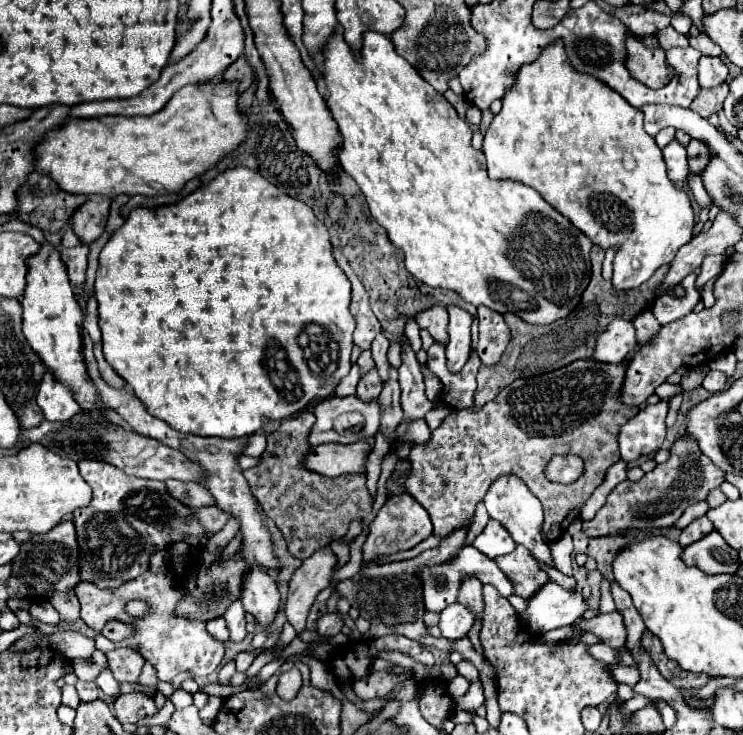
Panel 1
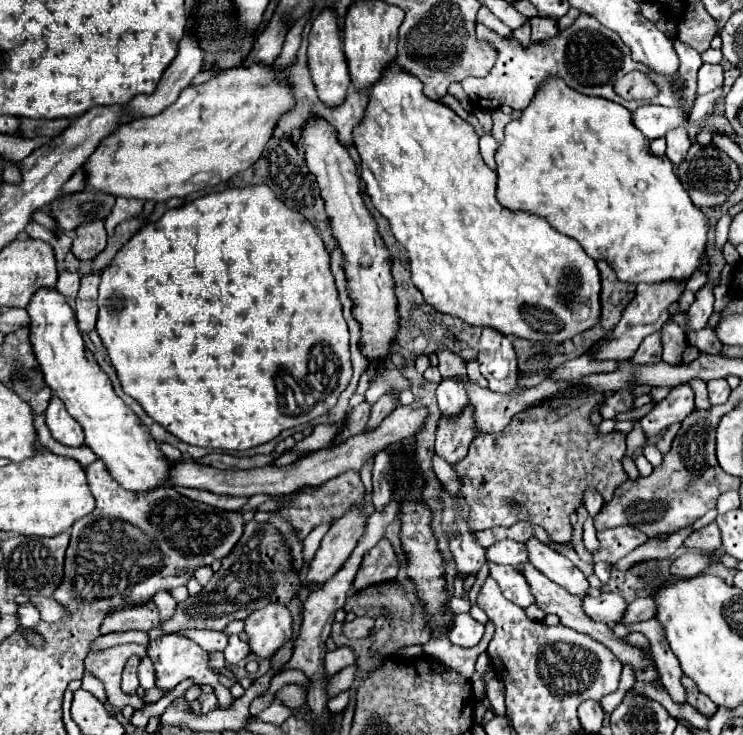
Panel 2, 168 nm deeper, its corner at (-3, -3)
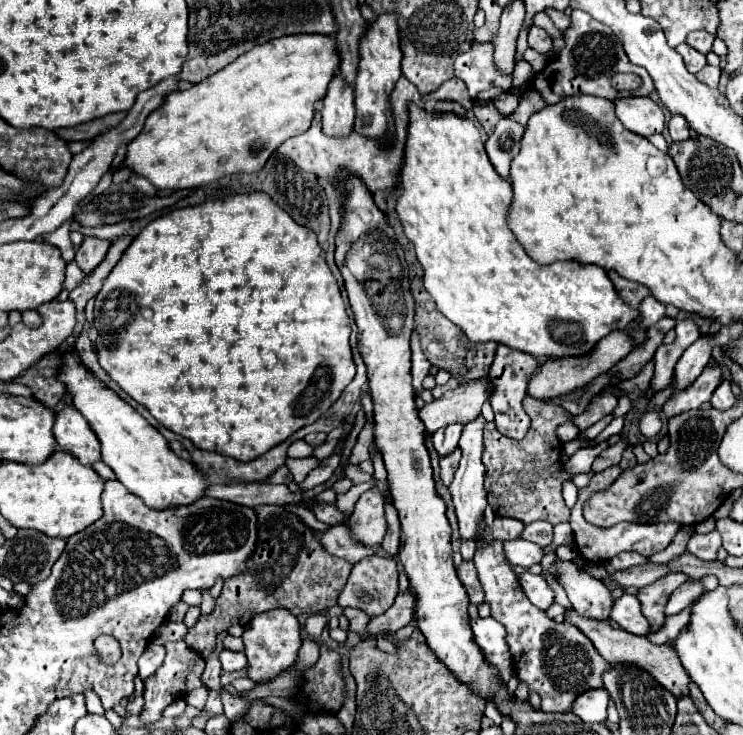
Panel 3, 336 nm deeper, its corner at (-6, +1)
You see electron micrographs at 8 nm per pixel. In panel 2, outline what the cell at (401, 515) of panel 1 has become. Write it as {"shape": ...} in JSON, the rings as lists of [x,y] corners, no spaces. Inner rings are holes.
{"shape":[[[387,538],[379,540],[379,544],[375,548],[371,548],[363,562],[361,568],[355,576],[353,582],[353,590],[361,590],[369,584],[377,584],[377,582],[385,582],[385,580],[393,580],[399,572],[399,562],[397,562],[397,554],[391,546],[391,542]]]}

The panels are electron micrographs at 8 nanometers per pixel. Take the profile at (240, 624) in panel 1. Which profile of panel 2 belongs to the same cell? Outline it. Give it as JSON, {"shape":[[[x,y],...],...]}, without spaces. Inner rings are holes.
{"shape":[[[233,634],[233,636],[229,636],[229,644],[227,644],[227,648],[225,648],[225,660],[227,660],[227,664],[237,664],[237,662],[241,662],[241,660],[245,660],[247,656],[249,656],[249,644],[247,642],[243,642],[237,634]]]}

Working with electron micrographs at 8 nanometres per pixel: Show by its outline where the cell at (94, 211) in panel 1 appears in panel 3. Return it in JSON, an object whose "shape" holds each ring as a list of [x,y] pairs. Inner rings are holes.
{"shape":[[[84,238],[82,246],[76,252],[76,264],[80,266],[80,270],[84,274],[90,274],[106,256],[110,248],[108,240],[100,240],[100,238]]]}

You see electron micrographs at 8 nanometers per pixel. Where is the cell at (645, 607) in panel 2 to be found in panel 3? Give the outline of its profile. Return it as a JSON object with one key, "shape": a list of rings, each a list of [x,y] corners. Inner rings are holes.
{"shape":[[[684,582],[678,590],[674,590],[674,594],[670,596],[668,604],[666,604],[666,616],[678,614],[682,612],[686,606],[690,606],[700,594],[704,592],[702,582]]]}

